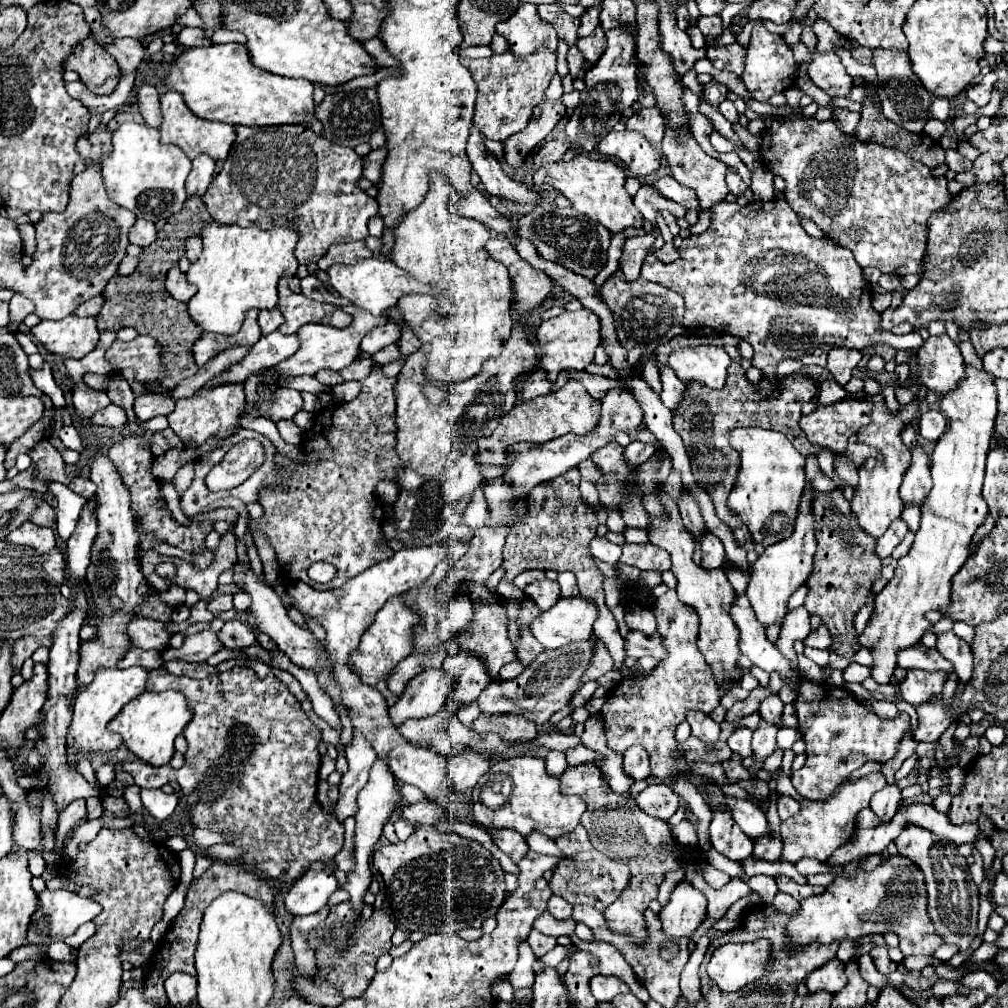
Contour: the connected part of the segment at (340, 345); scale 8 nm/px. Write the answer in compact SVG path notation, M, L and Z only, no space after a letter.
M347 305L345 307L347 313L353 315L353 323L349 327L343 327L343 329L337 329L337 327L331 327L331 325L303 325L297 335L299 335L299 341L301 341L301 347L297 349L297 353L279 363L275 367L275 377L273 377L273 369L265 375L263 383L277 383L277 377L295 377L295 375L315 375L319 369L333 369L333 371L341 371L343 367L351 365L357 357L359 357L359 343L361 339L371 333L375 327L379 325L385 325L387 323L387 315L379 315L379 317L373 317L369 311L357 307L357 305Z

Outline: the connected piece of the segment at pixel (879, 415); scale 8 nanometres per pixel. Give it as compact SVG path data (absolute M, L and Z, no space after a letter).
M913 399L909 405L901 405L897 413L891 413L887 405L873 405L871 423L857 431L857 443L869 445L881 453L881 459L867 457L859 467L859 485L851 499L851 511L855 511L859 525L873 537L881 537L893 519L903 511L903 501L899 497L899 487L907 463L911 463L911 451L901 439L901 431L919 415L919 399Z

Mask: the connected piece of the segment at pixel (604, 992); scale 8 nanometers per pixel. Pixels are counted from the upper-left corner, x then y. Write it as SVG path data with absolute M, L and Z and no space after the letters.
M595 975L591 979L591 993L597 1001L611 1001L615 995L627 991L627 983L619 977L607 977L607 975Z

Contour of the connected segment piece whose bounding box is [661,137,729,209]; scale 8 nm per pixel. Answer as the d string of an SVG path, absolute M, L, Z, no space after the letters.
M663 139L663 147L661 147L665 159L669 161L671 165L671 173L673 177L695 189L697 191L697 197L699 197L699 203L701 203L701 209L711 209L713 203L717 203L719 199L725 199L725 195L729 193L727 191L727 185L725 185L725 173L727 173L727 167L719 161L719 159L713 159L709 157L699 145L695 139L687 139L683 147L675 147L675 143L671 143L671 139Z

